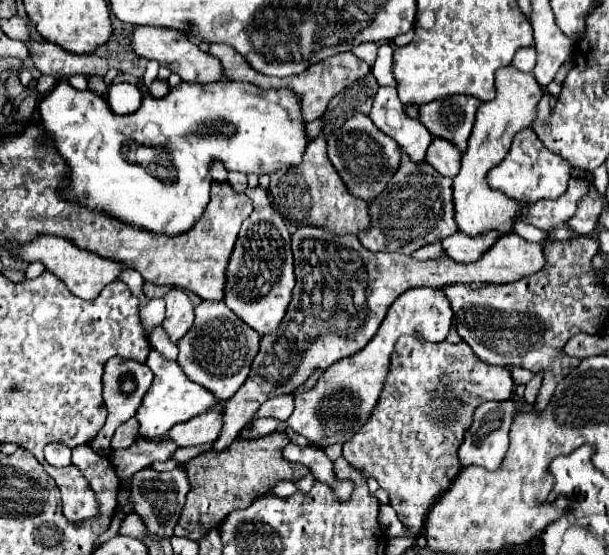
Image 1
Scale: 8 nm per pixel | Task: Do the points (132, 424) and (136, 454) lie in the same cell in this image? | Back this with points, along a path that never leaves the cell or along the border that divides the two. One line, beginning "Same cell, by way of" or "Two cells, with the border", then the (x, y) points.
Two cells, with the border (110, 452), (118, 451), (121, 449), (128, 449), (129, 447), (131, 447), (133, 443), (135, 443), (137, 439), (140, 438)

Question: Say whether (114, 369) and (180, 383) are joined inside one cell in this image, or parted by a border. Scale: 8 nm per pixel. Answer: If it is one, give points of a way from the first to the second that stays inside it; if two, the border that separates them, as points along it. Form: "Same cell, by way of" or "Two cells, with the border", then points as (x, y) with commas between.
Two cells, with the border (135, 418), (136, 412), (143, 402), (143, 397), (151, 388), (154, 379), (153, 372), (145, 364)

